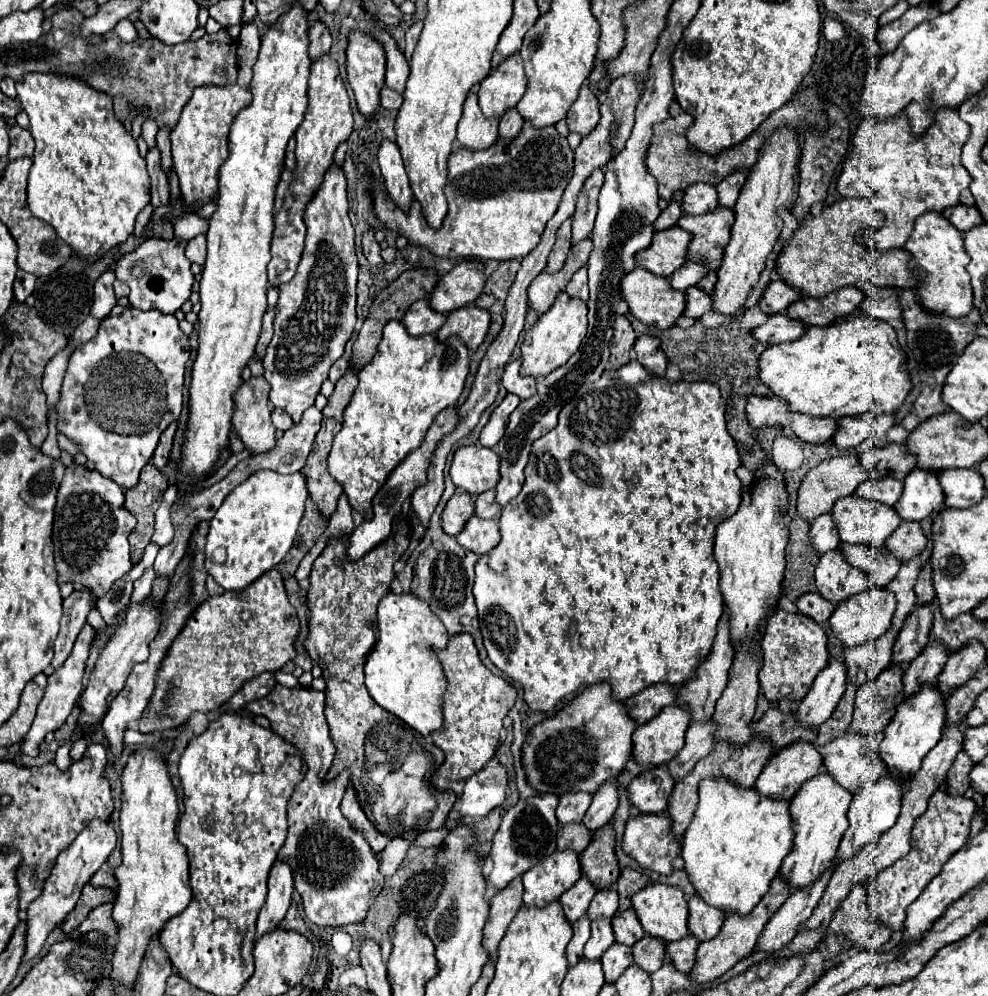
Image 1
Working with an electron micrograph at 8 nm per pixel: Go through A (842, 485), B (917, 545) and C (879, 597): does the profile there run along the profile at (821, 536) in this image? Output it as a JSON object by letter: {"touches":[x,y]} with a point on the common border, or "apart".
{"A":{"touches":[819,515]},"B":"apart","C":"apart"}

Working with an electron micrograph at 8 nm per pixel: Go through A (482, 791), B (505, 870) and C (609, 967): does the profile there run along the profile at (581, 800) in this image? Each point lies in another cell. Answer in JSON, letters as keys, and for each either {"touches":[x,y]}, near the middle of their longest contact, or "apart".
{"A":"apart","B":{"touches":[555,813]},"C":"apart"}

